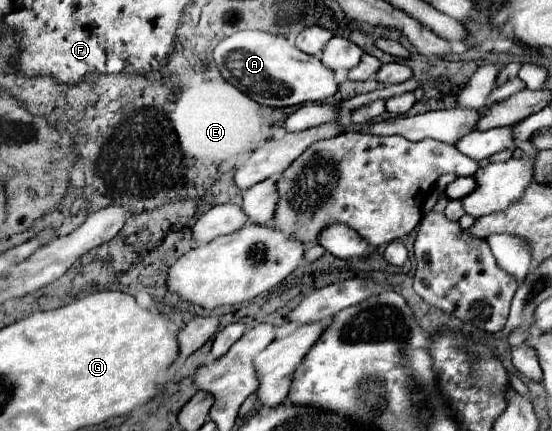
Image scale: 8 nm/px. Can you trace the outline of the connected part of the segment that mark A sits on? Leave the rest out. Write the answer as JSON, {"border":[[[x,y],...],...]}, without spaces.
{"border":[[[243,30],[223,38],[213,50],[221,76],[263,106],[285,108],[305,102],[323,102],[337,92],[333,72],[319,58],[295,48],[287,38],[259,30]]]}

